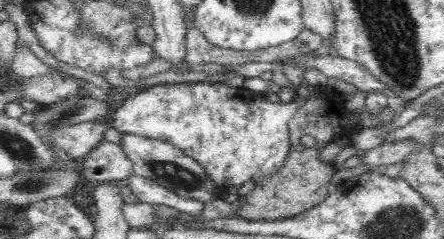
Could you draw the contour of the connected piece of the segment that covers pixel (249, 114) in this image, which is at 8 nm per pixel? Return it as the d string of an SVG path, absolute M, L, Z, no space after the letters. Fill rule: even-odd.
M185 82L175 84L157 84L150 88L141 88L133 90L130 97L124 101L123 105L115 110L113 115L113 130L118 133L130 133L130 135L137 135L153 140L161 140L169 142L182 149L185 154L189 154L189 157L201 162L201 165L207 169L207 172L213 176L213 180L221 187L221 195L227 193L229 187L241 187L246 181L254 179L255 185L257 185L264 177L270 176L278 171L283 165L285 158L289 151L289 136L287 129L287 122L293 117L293 114L297 111L297 108L304 102L304 98L295 96L289 103L276 103L269 102L266 99L264 93L253 92L246 88L230 87L224 82Z

